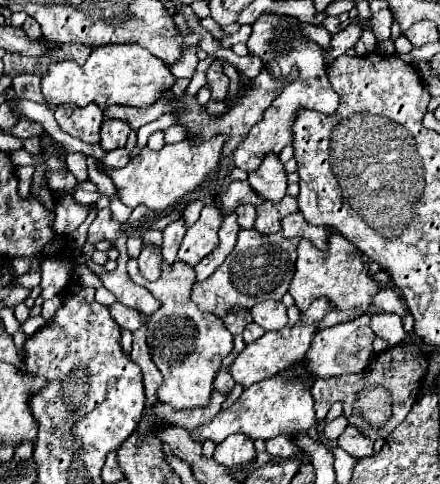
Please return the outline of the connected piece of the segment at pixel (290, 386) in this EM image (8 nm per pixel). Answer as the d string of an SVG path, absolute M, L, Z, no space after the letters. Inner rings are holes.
M296 364L292 368L288 368L282 374L276 374L268 380L256 382L252 384L248 390L242 392L242 396L232 404L232 408L224 408L220 410L212 422L200 426L200 430L194 430L192 436L196 442L214 442L220 444L224 442L224 438L228 438L230 434L246 434L252 440L268 440L274 438L278 434L292 434L292 432L304 432L310 426L318 424L316 416L314 416L314 408L312 408L312 394L310 390L306 390L304 382L308 380L308 372L304 370L302 364ZM292 370L298 370L302 376L296 380L290 380L288 376L292 374Z

